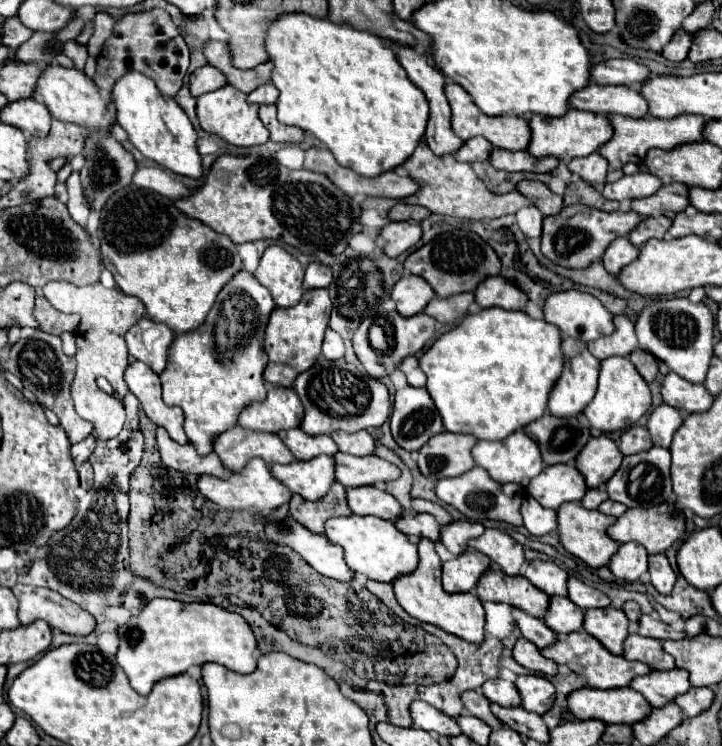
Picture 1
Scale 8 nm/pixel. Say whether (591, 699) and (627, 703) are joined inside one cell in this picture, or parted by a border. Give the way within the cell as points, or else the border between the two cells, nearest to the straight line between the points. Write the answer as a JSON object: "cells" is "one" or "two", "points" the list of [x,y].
{"cells":"one","points":[[625,700]]}

